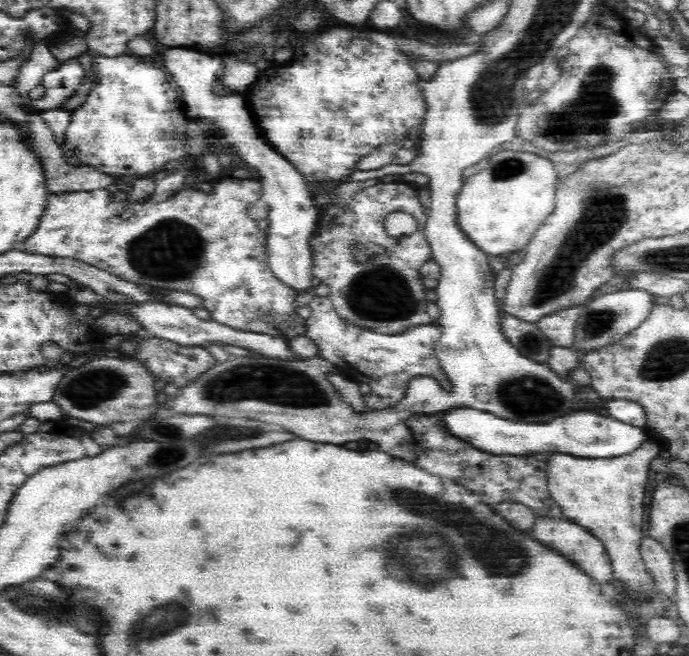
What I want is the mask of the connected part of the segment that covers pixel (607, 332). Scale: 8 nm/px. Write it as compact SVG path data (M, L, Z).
M619 286L616 290L591 298L583 305L575 320L574 343L571 344L571 348L588 352L600 352L609 348L638 328L650 314L650 308L654 307L657 300L660 300L658 296L648 291L631 287L624 289Z

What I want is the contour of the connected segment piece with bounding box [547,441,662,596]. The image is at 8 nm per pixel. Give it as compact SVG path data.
M647 441L634 453L615 458L578 458L570 454L549 454L548 484L551 498L562 509L567 520L598 537L606 547L613 578L622 580L626 588L634 588L642 596L650 596L654 584L640 554L642 522L644 522L644 491L649 465L661 455L659 446Z

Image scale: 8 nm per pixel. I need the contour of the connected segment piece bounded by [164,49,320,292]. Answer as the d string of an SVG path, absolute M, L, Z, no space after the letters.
M166 50L164 52L164 62L166 62L166 68L173 80L176 80L176 84L182 88L182 100L186 104L186 114L190 119L201 120L208 124L210 128L216 127L224 139L221 140L221 144L224 146L232 146L233 153L238 153L242 156L244 162L248 162L250 166L254 166L258 172L260 172L259 181L263 186L263 193L261 199L266 202L269 211L267 216L267 230L269 232L267 240L266 254L269 255L268 262L270 270L274 273L274 276L278 278L282 284L287 288L291 288L293 292L304 292L312 286L312 267L313 258L311 255L311 248L309 245L312 235L316 233L319 224L320 212L315 208L314 202L311 200L311 193L304 178L304 175L299 171L290 161L286 160L280 153L274 150L270 150L270 146L266 146L266 142L262 142L259 130L255 126L255 122L251 120L251 114L249 112L250 104L246 104L242 100L242 94L226 94L224 96L216 96L214 90L212 90L212 84L216 80L216 72L220 72L222 68L222 58L214 58L212 54L204 52L193 52L191 50Z

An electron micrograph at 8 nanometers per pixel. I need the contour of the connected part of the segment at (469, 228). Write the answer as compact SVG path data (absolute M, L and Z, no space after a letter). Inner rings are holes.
M500 149L476 174L466 177L455 199L455 222L460 233L487 256L524 251L534 233L554 212L558 174L548 158L532 153Z

